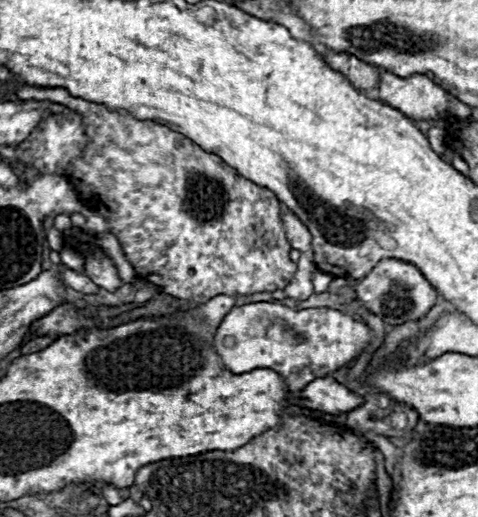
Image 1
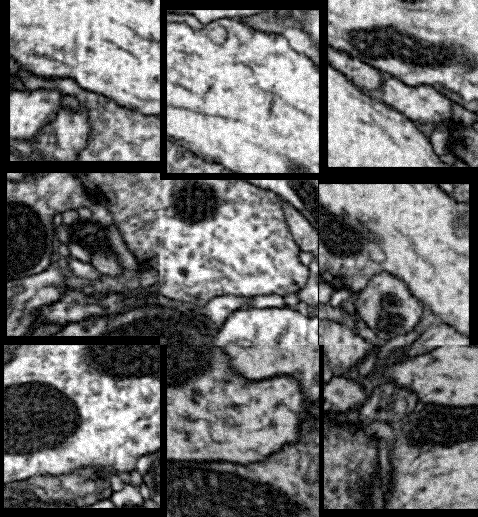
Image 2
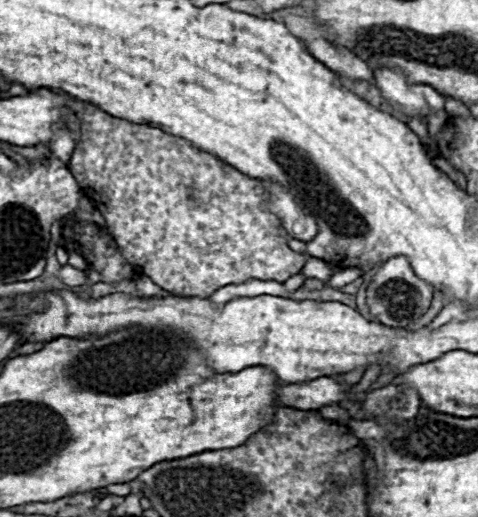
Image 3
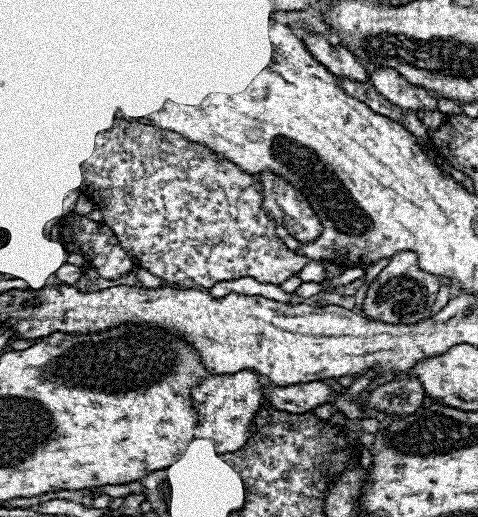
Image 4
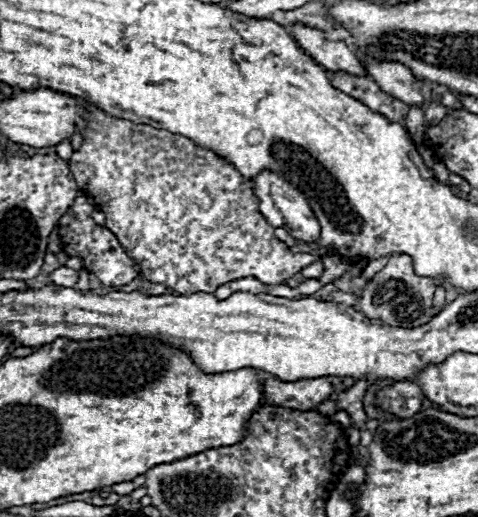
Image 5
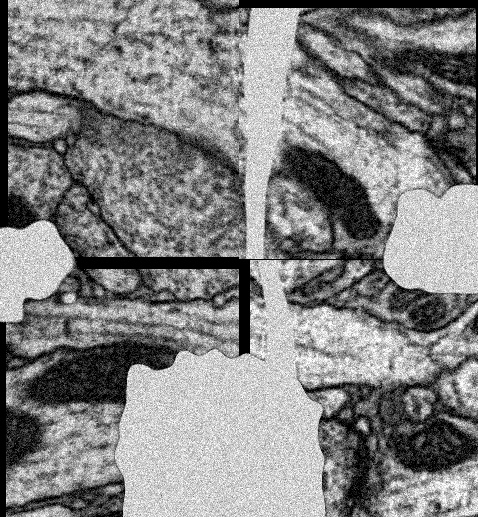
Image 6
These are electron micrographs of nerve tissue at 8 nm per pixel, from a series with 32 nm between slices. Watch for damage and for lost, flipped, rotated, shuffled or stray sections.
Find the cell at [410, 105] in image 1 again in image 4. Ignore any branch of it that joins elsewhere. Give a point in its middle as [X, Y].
[395, 88]

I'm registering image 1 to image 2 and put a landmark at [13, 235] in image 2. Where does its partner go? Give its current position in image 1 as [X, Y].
[3, 241]

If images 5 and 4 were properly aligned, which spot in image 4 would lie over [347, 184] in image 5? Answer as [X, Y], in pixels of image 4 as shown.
[353, 183]

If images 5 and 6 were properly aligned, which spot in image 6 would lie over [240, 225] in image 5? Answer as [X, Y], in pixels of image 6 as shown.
[238, 224]

